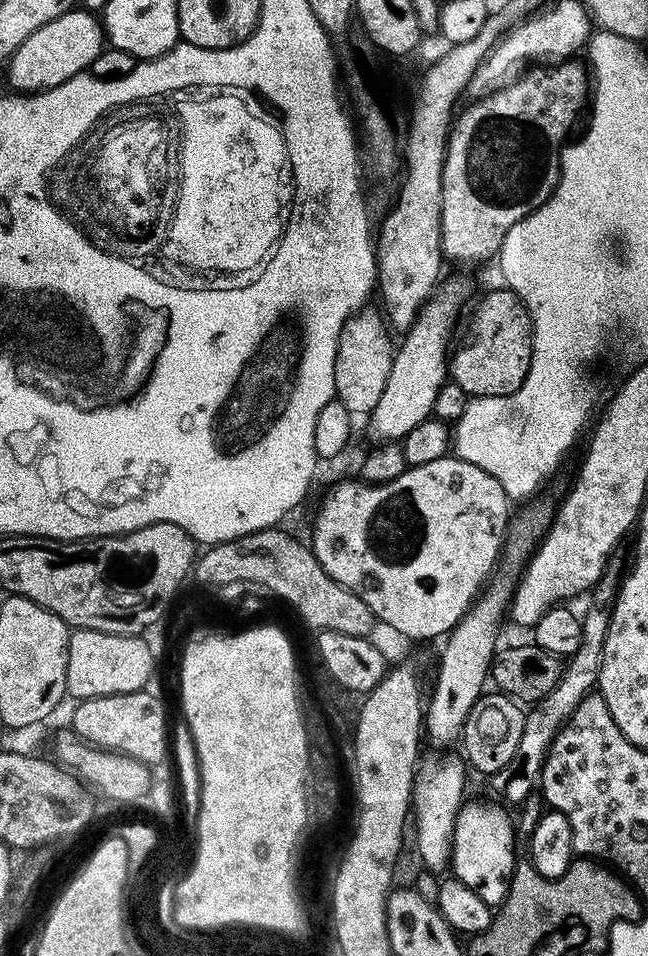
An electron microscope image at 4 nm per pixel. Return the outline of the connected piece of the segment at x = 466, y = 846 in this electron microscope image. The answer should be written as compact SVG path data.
M465 802L456 815L456 829L452 835L451 871L455 879L470 886L470 890L474 890L474 894L478 894L482 902L499 906L504 903L508 882L512 879L512 869L518 863L516 852L512 849L515 844L512 820L502 809L495 808L492 804Z

